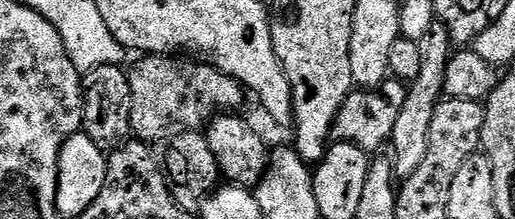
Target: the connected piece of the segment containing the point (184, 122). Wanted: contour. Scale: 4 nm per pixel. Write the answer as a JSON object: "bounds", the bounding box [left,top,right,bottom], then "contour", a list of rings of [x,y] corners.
{"bounds":[128,55,246,142],"contour":[[[145,55],[137,59],[133,68],[128,72],[130,82],[130,122],[132,131],[141,141],[152,142],[159,132],[167,128],[175,130],[200,130],[205,127],[215,116],[221,113],[228,114],[233,110],[240,110],[246,97],[244,85],[239,84],[225,72],[218,71],[211,64],[197,62],[192,58],[177,58],[176,56]]]}

